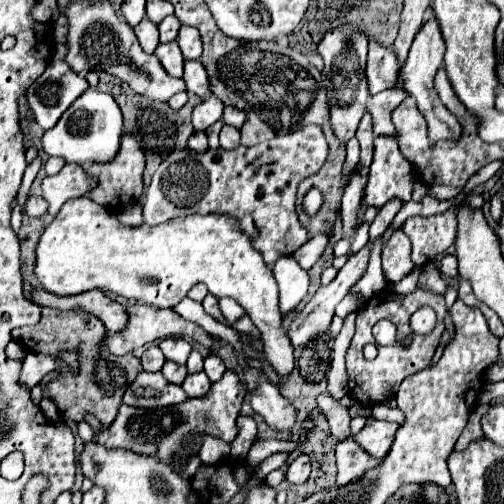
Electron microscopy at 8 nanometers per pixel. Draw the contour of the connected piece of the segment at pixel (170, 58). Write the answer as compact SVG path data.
M176 40L170 42L170 44L158 44L158 48L154 50L154 54L160 58L164 70L166 70L170 76L176 76L176 78L182 76L184 58L182 58L182 52L180 52L180 46L178 46Z

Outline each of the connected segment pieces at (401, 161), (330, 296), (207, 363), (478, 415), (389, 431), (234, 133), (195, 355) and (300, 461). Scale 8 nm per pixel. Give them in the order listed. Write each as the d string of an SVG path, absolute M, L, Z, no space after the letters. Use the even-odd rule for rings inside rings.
M378 136L374 140L374 158L362 206L382 208L392 198L406 202L412 196L412 184L412 164L398 150L398 142L388 136Z
M368 246L362 248L356 256L352 256L352 258L340 268L338 276L336 276L328 286L320 286L320 288L318 288L318 292L312 296L312 300L304 306L304 310L292 320L292 324L290 324L290 328L288 328L288 336L290 336L292 346L302 346L302 344L306 344L308 340L312 340L314 336L320 336L320 334L324 334L324 332L328 330L328 326L330 326L330 322L332 322L332 316L334 316L336 304L338 304L338 302L348 294L348 290L360 280L360 276L362 276L364 270L366 270L366 264L368 264Z
M208 354L208 356L204 358L204 372L206 372L206 376L208 376L212 382L218 382L218 380L222 378L224 370L226 370L226 366L224 366L224 362L222 362L220 356Z
M478 406L478 408L474 408L474 412L470 414L468 424L466 424L466 428L464 428L464 432L462 432L460 440L458 440L458 450L466 448L470 442L474 442L474 440L478 440L478 438L484 436L484 434L482 434L482 428L480 428L480 420L482 420L482 416L486 414L488 408L490 408L490 406Z
M372 420L368 422L356 436L354 440L374 458L386 456L390 450L390 444L394 442L394 432L398 430L396 422L382 422L382 420Z
M224 124L224 128L220 130L220 146L224 150L230 150L230 148L236 148L238 144L240 144L240 130Z
M192 350L190 356L188 356L188 362L186 362L186 368L190 374L194 372L202 372L202 354L198 350Z
M302 454L288 466L286 480L292 484L304 484L308 480L308 476L310 476L310 458L306 454Z

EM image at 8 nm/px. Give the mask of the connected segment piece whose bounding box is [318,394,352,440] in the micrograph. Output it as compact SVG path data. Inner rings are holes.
M328 394L318 396L318 408L326 414L326 420L330 424L332 436L336 440L344 440L350 438L350 416L348 416L348 408L340 408L340 404L330 398Z

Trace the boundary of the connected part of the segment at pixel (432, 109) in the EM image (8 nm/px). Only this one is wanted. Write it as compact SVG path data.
M430 16L430 20L424 22L424 26L420 28L420 32L416 34L414 44L412 44L412 48L410 48L408 62L404 64L404 68L402 68L402 72L400 72L400 80L398 80L398 86L400 86L402 90L406 90L408 94L414 96L414 100L416 100L416 104L418 104L418 110L420 110L422 116L426 118L430 144L436 144L438 140L458 140L458 136L462 134L462 126L458 124L456 116L450 114L450 112L444 108L444 104L442 104L440 98L438 98L438 92L434 90L434 76L436 76L436 72L440 70L442 60L444 60L444 40L442 40L442 34L440 34L440 28L438 28L436 18Z

